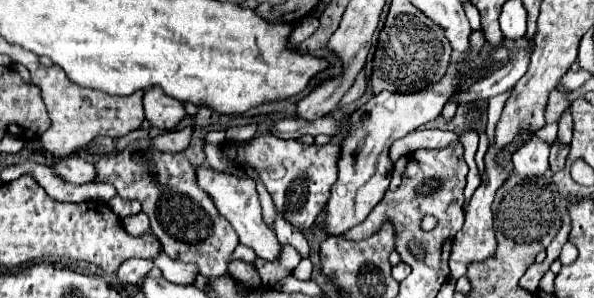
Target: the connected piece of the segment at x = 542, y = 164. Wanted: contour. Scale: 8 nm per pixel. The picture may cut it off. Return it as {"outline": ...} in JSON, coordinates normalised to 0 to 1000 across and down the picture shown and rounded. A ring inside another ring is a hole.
{"outline":[[[894,463],[880,497],[874,497],[864,517],[864,557],[867,577],[880,597],[891,591],[911,591],[924,570],[924,483],[911,477],[907,463]]]}

